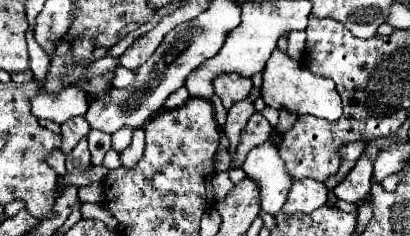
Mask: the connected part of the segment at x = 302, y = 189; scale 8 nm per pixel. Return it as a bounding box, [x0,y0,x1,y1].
[283,180,327,214]

